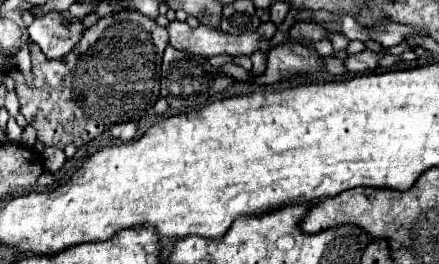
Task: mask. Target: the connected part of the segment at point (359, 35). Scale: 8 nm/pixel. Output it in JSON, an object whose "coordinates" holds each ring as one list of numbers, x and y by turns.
{"coordinates":[[343,16,343,28,339,30,339,34,343,34,347,40,361,40,361,42,369,40,369,28,363,28,351,16]]}

